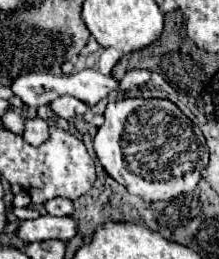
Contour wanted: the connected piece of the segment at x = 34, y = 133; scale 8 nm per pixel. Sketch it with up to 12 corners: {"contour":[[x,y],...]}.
{"contour":[[42,118],[24,120],[22,138],[40,146],[48,138]]}

